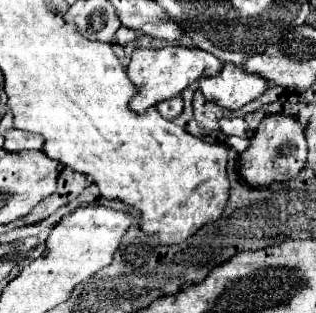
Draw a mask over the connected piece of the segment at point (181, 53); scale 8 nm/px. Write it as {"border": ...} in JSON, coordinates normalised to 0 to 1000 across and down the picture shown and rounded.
{"border":[[[516,150],[516,157],[427,157],[415,201],[402,214],[402,246],[434,278],[427,310],[415,316],[415,348],[434,361],[459,361],[472,342],[560,310],[579,284],[630,259],[636,246],[674,246],[699,227],[699,195],[668,169],[636,157],[592,150]]]}

